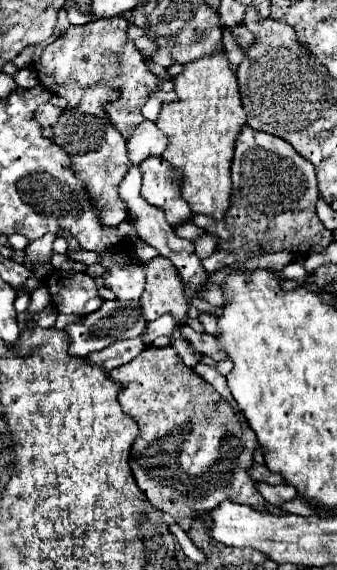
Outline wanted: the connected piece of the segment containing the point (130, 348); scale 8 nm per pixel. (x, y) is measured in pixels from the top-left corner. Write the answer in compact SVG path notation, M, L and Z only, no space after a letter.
M137 336L133 340L123 340L123 342L115 342L109 348L101 350L101 352L93 352L87 356L87 362L93 366L99 366L103 370L113 370L119 368L127 362L131 362L139 352L145 350L145 344L141 340L143 336Z

